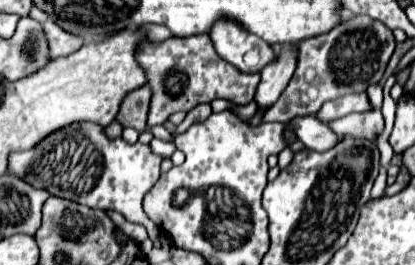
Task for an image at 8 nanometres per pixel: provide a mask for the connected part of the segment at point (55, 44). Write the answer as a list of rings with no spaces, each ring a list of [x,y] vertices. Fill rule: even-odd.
[[[53,20],[43,22],[43,30],[49,44],[49,58],[69,56],[83,46],[83,40],[77,40],[77,36],[69,36],[69,32],[65,32],[63,28],[57,28]]]

